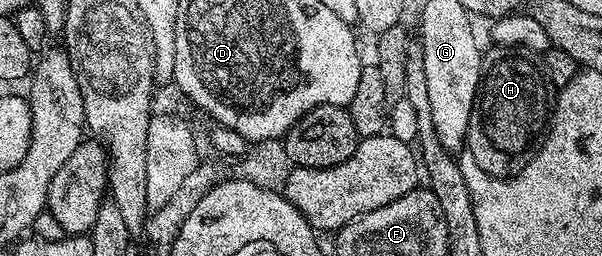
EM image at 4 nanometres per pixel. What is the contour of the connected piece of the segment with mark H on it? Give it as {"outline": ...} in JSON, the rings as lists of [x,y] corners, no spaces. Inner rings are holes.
{"outline":[[[493,45],[481,56],[481,84],[471,109],[465,147],[479,169],[496,179],[518,175],[534,159],[547,135],[555,111],[555,88],[546,68],[532,54],[515,47]]]}

